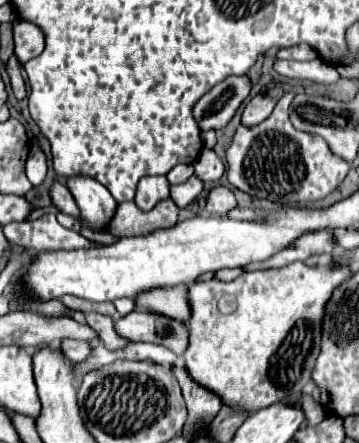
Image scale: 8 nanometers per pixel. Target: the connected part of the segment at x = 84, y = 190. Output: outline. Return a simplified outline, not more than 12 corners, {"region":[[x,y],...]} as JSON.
{"region":[[69,177],[83,225],[105,231],[117,207],[93,177]]}

